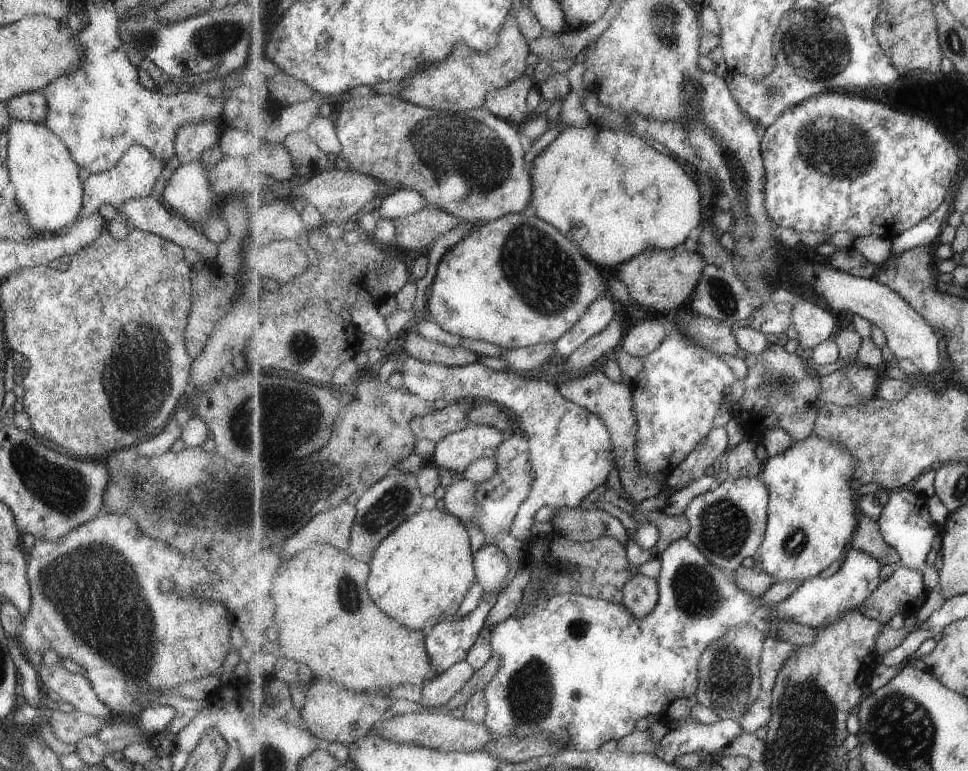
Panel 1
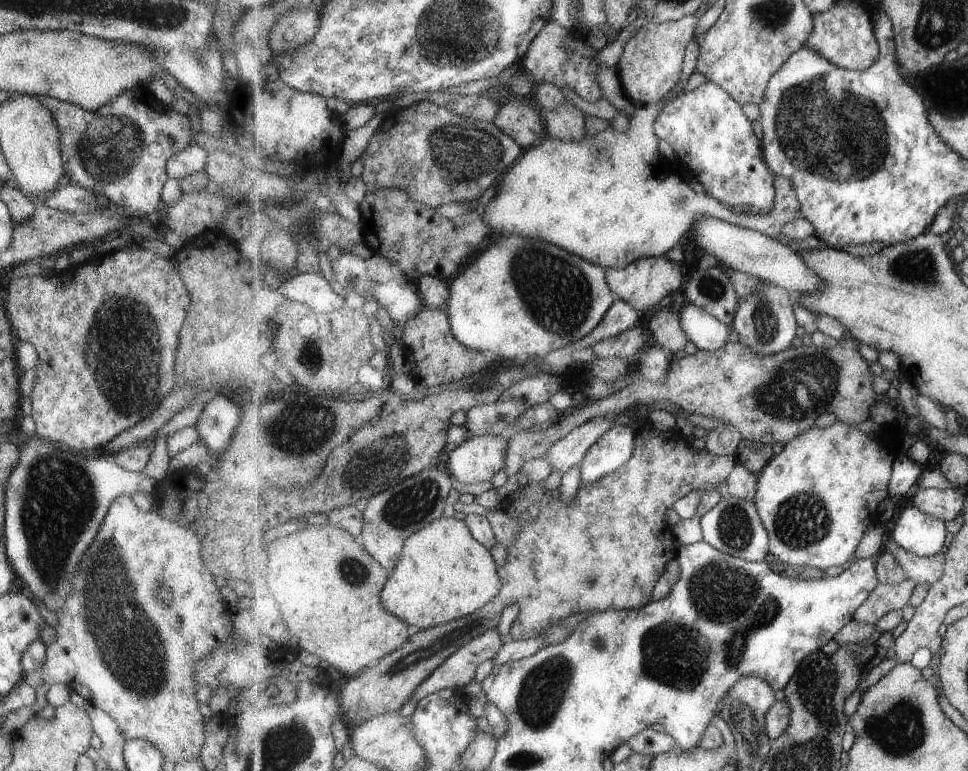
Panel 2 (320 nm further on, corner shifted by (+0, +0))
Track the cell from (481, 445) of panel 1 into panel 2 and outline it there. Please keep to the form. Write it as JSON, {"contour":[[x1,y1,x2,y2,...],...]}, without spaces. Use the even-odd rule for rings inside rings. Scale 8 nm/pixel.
{"contour":[[477,435,449,452,447,471,458,481,489,482,506,468,508,440,495,435]]}

